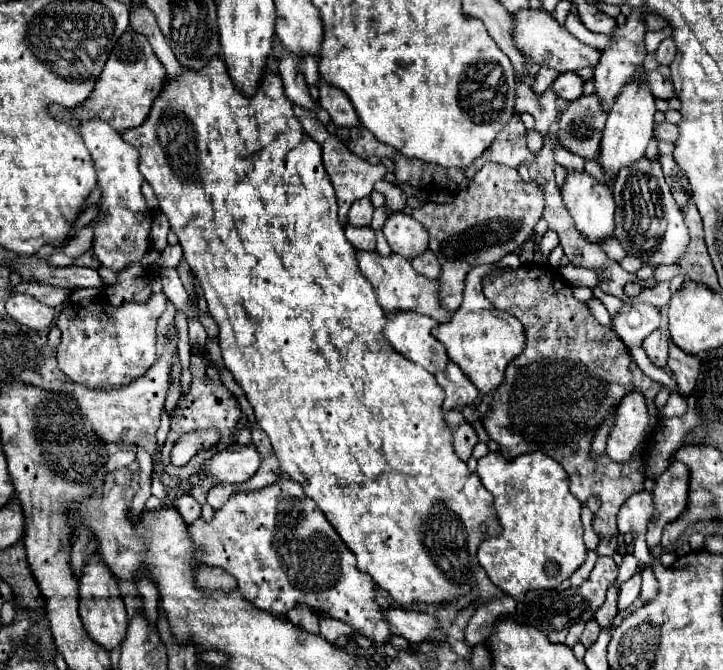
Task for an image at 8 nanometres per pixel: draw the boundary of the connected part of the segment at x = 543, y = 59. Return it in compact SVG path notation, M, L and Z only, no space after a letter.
M519 9L517 13L511 13L511 23L515 47L519 49L519 53L523 53L525 59L533 61L539 67L549 67L559 73L565 73L581 67L595 67L601 59L601 51L581 43L563 25L559 25L553 19L553 15L545 9Z

